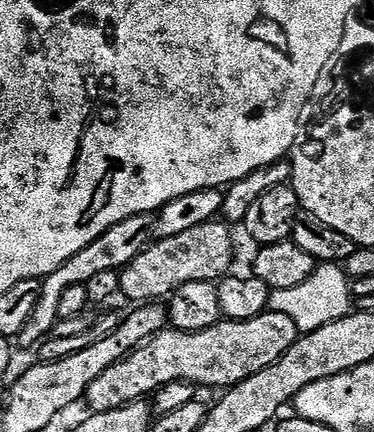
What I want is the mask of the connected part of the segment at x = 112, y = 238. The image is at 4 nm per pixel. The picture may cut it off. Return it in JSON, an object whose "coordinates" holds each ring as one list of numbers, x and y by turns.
{"coordinates":[[150,212,126,218,126,222,118,222,114,226,110,226,110,230,106,230,101,236,94,238,94,242,90,242,90,246,86,246,86,250,78,250,78,254,74,254,74,258,62,262,62,266,58,270,54,270,54,274,45,276,42,281,42,294,38,298,38,306,34,306,34,314,30,314,26,326,22,326,18,337,19,343,36,346,45,338,51,337,56,321,60,319,58,302,62,298,62,294,66,294,66,290,70,290,70,286,88,285,90,278,95,278,97,274,102,274,105,270,119,272,134,258,138,258,142,249,148,247,154,239,155,222,156,217]]}

